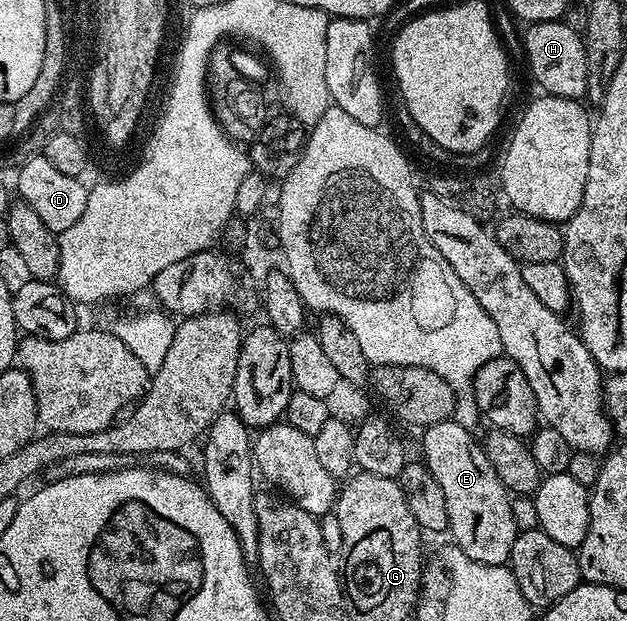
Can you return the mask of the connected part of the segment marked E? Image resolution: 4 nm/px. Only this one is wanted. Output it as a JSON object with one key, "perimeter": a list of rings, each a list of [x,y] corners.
{"perimeter":[[[450,418],[433,424],[420,433],[421,452],[423,463],[435,474],[435,482],[443,490],[443,498],[447,502],[447,518],[449,526],[448,535],[452,543],[460,547],[467,557],[474,559],[477,563],[508,565],[509,555],[513,549],[513,543],[517,537],[518,530],[515,526],[515,518],[511,514],[511,496],[505,491],[503,482],[499,482],[499,474],[487,462],[487,454],[484,447],[472,436],[470,429],[456,418]]]}

